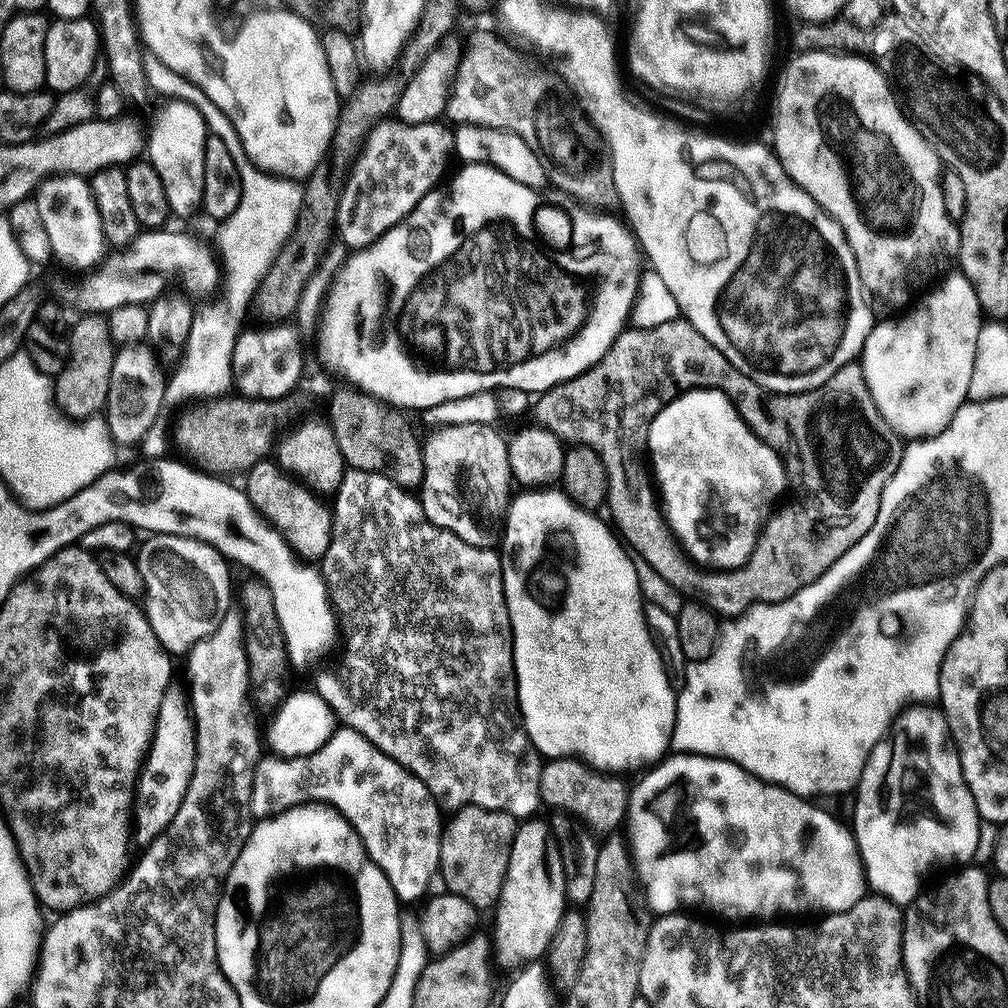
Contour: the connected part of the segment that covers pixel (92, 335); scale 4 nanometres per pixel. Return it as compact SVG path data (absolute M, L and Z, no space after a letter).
M84 314L66 336L68 358L64 369L54 378L54 403L65 416L74 420L86 420L105 411L107 392L110 390L111 368L117 349L108 329L107 319L100 314Z

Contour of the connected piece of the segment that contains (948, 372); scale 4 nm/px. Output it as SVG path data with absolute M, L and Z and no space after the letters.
M959 270L949 271L936 287L925 291L915 306L897 315L900 316L897 320L873 323L864 343L862 363L870 394L885 422L904 438L923 438L940 432L968 400L970 374L974 371L974 354L978 350L978 330L982 323L978 294Z

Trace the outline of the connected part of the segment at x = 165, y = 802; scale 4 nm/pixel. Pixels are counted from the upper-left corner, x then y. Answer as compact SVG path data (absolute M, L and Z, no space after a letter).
M170 686L162 698L162 706L156 719L156 735L144 758L144 767L136 779L136 795L134 807L130 815L130 836L140 846L147 846L161 836L174 822L174 814L178 814L178 806L182 806L182 798L186 798L186 790L190 786L190 778L194 774L196 761L196 728L192 725L192 716L187 697L176 686Z

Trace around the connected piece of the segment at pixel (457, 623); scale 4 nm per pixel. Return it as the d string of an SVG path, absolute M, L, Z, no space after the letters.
M348 468L340 487L334 493L334 499L336 504L331 505L332 537L330 546L322 557L322 575L328 586L332 605L343 627L344 624L348 627L348 649L344 652L344 677L326 677L318 685L320 695L327 699L329 706L336 713L337 721L343 727L352 728L358 734L362 734L374 747L394 758L394 762L401 764L408 772L413 772L430 790L441 809L455 810L473 804L479 808L505 812L517 818L535 817L539 813L536 811L542 808L540 779L544 764L524 729L524 721L520 718L512 653L512 627L506 606L499 551L496 548L470 546L470 542L462 542L458 534L434 526L426 518L419 499L409 489L400 487L390 478L377 472Z

